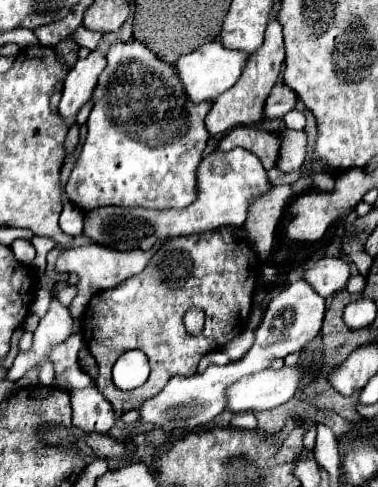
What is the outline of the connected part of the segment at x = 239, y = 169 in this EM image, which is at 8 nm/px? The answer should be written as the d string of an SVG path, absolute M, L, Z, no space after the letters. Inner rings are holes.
M235 148L231 152L211 152L205 156L197 170L197 198L191 206L183 210L147 210L133 208L125 210L119 206L105 206L85 212L85 230L83 234L113 250L149 250L157 240L167 240L173 236L199 236L203 232L221 228L221 226L241 226L247 216L247 206L253 196L267 192L271 184L267 182L267 172L261 166L255 154Z

